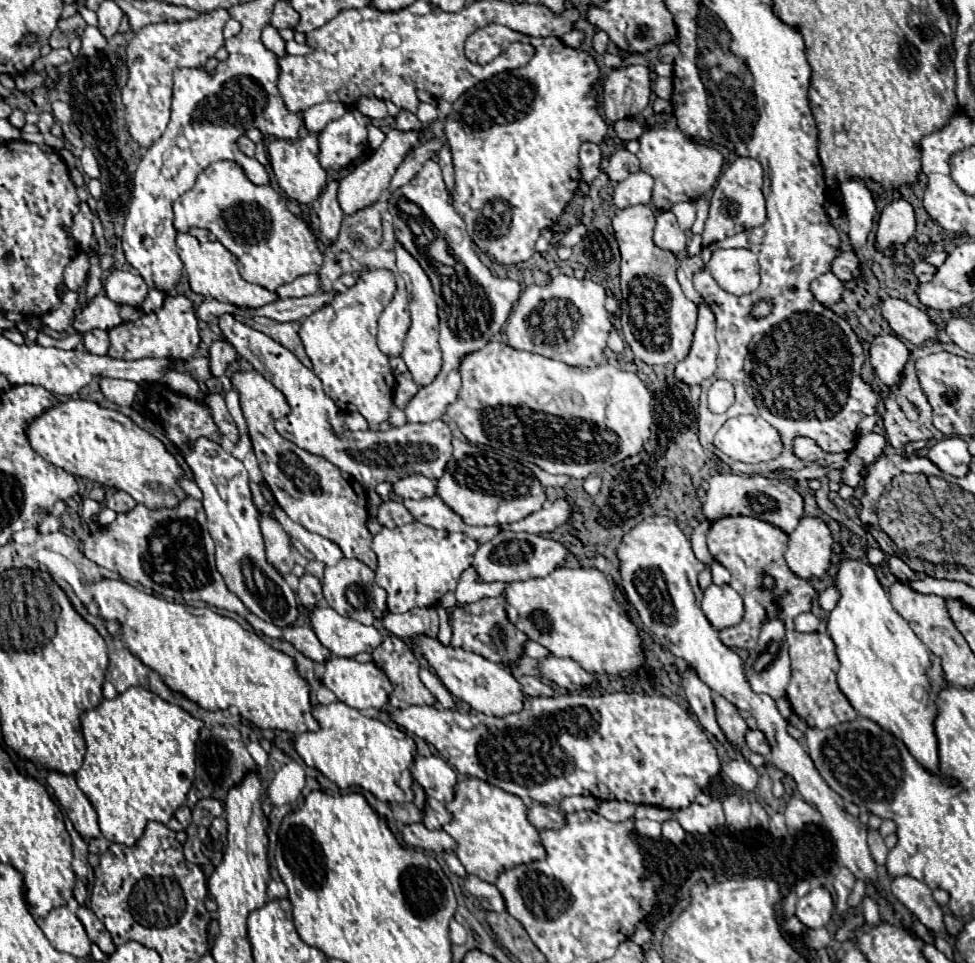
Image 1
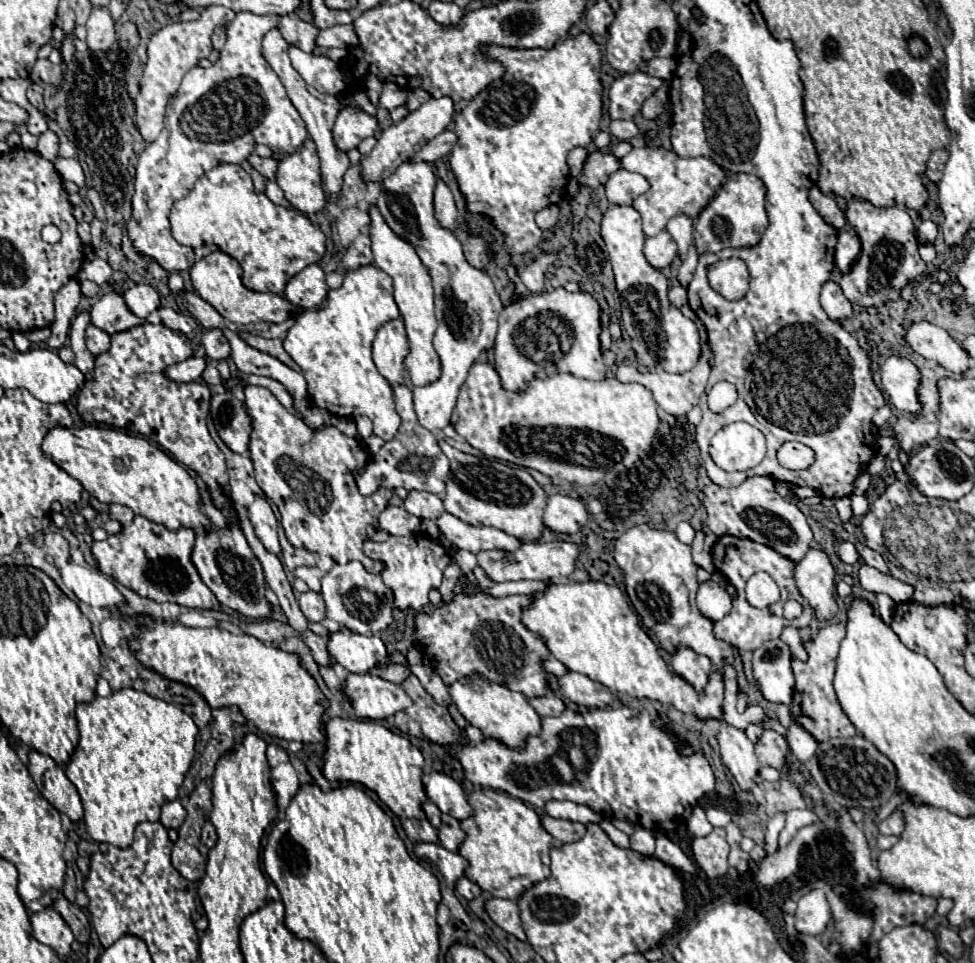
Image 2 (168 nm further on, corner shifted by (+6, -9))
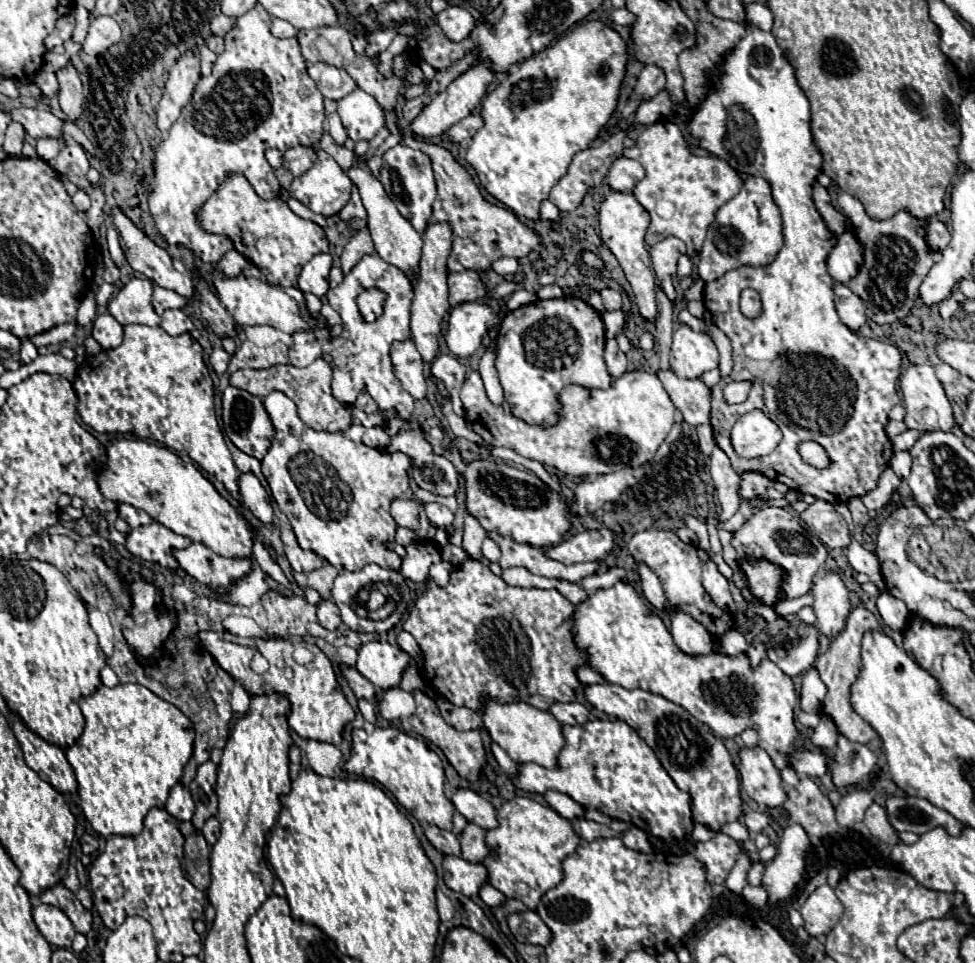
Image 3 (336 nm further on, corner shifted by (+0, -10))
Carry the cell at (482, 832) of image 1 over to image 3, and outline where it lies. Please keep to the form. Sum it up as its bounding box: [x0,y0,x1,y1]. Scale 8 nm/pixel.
[483,797,581,911]

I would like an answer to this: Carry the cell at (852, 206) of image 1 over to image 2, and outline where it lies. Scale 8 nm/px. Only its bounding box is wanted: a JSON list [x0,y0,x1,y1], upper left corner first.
[835,234,861,274]

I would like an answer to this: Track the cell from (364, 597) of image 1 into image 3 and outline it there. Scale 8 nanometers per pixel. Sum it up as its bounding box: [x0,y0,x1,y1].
[333,565,409,633]

